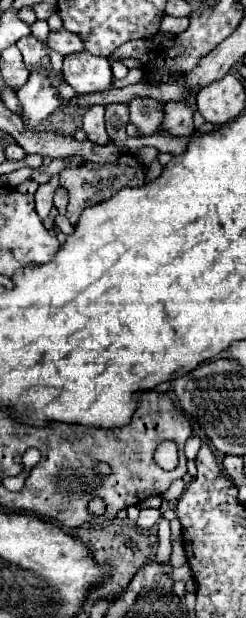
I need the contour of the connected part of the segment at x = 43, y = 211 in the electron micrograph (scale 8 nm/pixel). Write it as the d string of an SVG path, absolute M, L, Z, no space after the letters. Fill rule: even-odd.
M52 176L52 180L48 184L42 184L38 190L36 190L36 212L38 216L44 220L48 218L50 210L52 210L52 196L54 196L54 190L58 188L58 176Z

